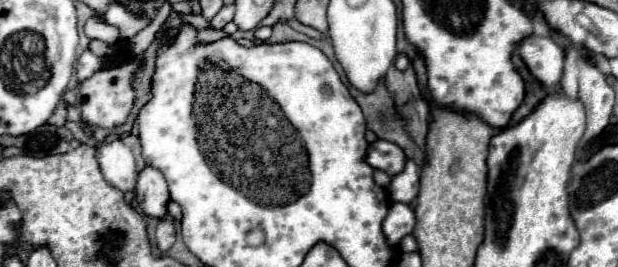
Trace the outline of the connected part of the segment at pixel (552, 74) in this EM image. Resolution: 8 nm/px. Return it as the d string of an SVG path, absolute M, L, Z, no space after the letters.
M530 35L518 49L530 73L548 89L556 87L564 69L564 49L552 37Z

